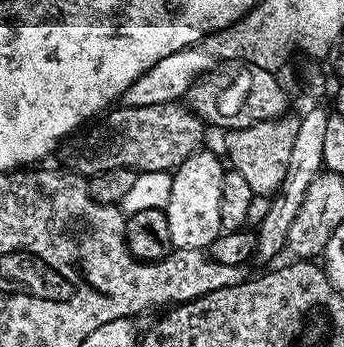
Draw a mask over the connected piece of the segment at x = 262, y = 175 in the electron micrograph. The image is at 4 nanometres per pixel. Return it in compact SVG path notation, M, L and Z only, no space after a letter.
M286 113L279 119L259 121L250 127L224 132L226 155L224 158L232 170L247 180L247 185L251 185L254 195L272 197L280 192L283 177L287 177L287 164L291 162L295 133L299 133L297 119L291 116L292 114Z

